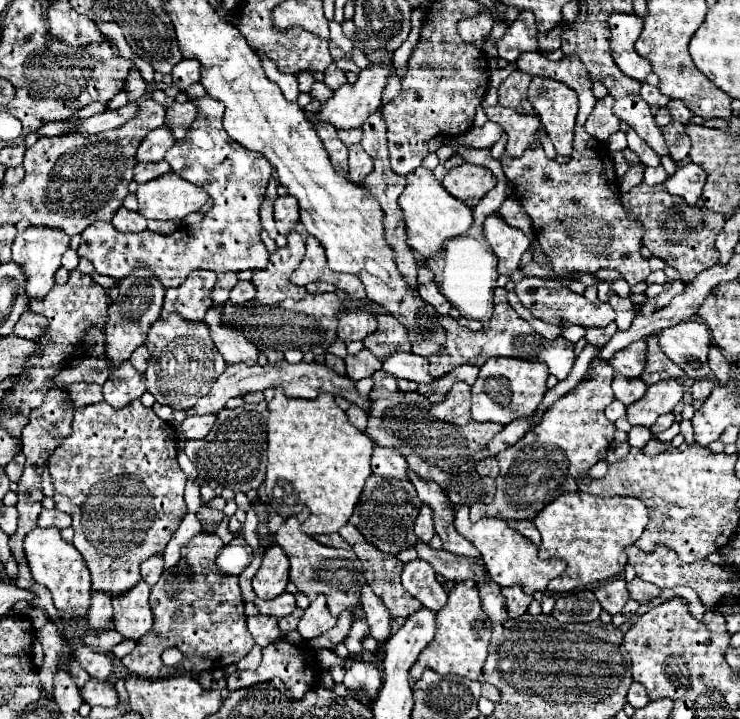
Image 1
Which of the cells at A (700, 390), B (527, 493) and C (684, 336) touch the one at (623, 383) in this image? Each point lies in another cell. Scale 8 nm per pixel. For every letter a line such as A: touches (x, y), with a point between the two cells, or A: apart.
A: apart
B: touches (611, 387)
C: apart

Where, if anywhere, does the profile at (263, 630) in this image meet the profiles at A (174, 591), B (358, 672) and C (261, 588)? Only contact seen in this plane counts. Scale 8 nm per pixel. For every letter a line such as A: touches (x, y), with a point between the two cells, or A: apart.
A: touches (250, 631)
B: apart
C: apart

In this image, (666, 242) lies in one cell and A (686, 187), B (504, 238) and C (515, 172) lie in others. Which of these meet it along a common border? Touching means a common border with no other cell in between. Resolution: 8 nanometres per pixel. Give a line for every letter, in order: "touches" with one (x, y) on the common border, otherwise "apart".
A: touches (679, 197)
B: apart
C: touches (632, 218)

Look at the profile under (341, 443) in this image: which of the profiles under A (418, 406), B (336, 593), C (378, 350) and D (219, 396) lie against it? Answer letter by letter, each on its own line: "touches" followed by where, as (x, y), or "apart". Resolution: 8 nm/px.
A: touches (369, 437)
B: touches (304, 521)
C: apart
D: touches (304, 397)

